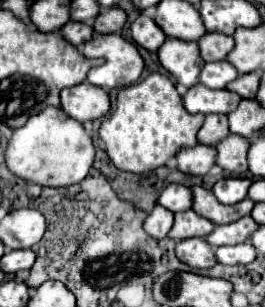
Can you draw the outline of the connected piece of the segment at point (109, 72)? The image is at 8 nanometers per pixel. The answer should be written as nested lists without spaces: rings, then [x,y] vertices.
[[[96,34],[92,42],[80,46],[80,52],[86,58],[104,58],[102,66],[96,66],[88,72],[88,82],[106,90],[126,88],[138,82],[144,60],[134,42],[114,34]]]

